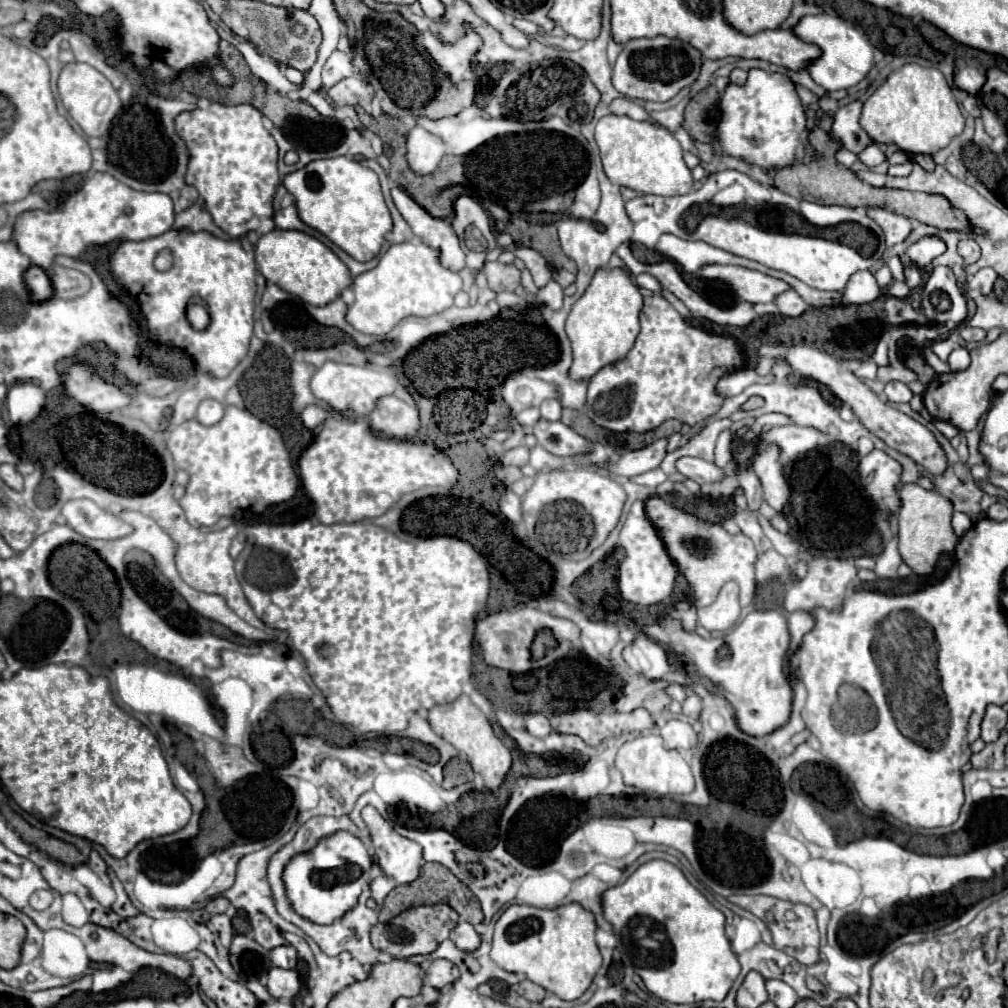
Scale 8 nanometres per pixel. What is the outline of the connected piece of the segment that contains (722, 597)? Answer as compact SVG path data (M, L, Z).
M726 583L716 601L708 607L698 609L698 623L708 631L728 631L740 617L740 603L738 603L738 585Z

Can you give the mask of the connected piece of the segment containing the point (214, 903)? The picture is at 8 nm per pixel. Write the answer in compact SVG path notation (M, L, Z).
M216 897L216 899L210 899L210 901L208 901L206 911L212 913L212 915L218 915L218 913L226 913L228 907L230 907L230 903L228 903L226 897Z

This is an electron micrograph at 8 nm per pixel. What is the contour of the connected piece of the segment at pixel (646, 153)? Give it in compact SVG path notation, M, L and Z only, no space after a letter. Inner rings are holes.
M610 113L596 125L596 143L604 173L612 183L654 195L686 195L692 191L692 173L682 159L680 143L668 129Z

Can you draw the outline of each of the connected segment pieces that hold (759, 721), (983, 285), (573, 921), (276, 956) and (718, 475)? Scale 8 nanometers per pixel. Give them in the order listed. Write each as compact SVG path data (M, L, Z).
M752 611L724 637L702 639L696 633L686 633L680 623L664 623L668 639L692 651L696 671L706 675L726 701L734 707L734 719L740 731L752 737L762 737L780 729L790 717L792 687L784 675L784 657L790 643L786 617L772 611Z
M986 267L986 269L980 269L980 271L968 281L968 285L974 287L974 289L978 289L980 293L988 295L988 293L992 293L992 285L994 285L996 277L998 277L996 271L990 269L990 267Z
M578 903L562 905L558 909L510 905L496 921L490 957L502 969L524 975L528 981L544 987L564 1001L574 1001L590 987L602 965L594 933L594 915Z
M282 945L282 947L276 947L270 951L270 959L276 967L282 967L282 969L294 969L296 967L296 961L298 961L298 953L292 945Z
M680 457L676 461L676 469L688 477L688 479L694 479L696 483L712 483L712 481L718 481L722 479L724 475L734 475L736 473L736 463L730 461L726 465L726 469L720 469L716 467L714 463L706 463L702 459L696 459L696 457Z

